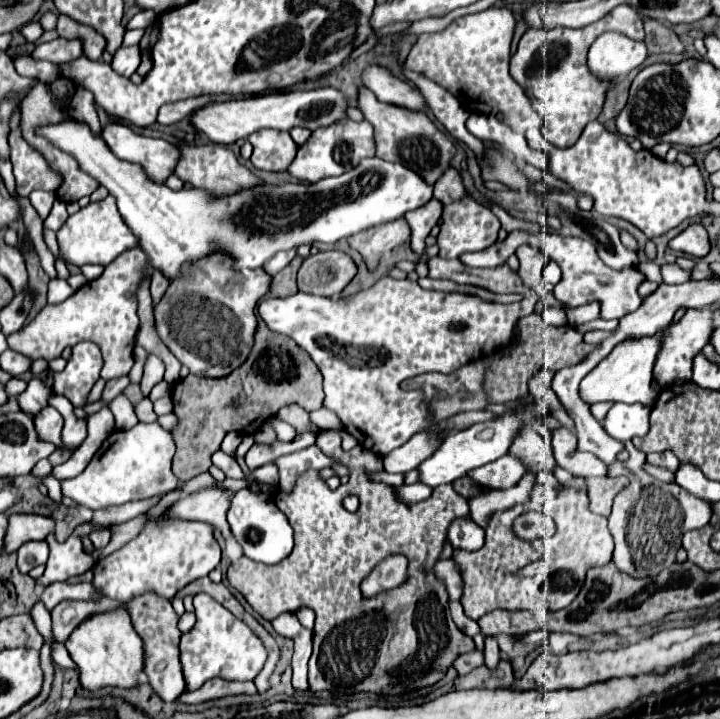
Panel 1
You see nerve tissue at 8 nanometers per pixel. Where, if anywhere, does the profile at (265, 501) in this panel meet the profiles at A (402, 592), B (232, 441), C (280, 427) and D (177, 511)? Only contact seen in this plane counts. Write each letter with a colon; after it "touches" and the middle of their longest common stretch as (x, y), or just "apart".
A: touches (292, 535)
B: apart
C: apart
D: touches (229, 505)

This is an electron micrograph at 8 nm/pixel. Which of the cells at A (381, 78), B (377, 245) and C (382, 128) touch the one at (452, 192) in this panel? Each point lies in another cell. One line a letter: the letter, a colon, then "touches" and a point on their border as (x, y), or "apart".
A: apart
B: apart
C: touches (441, 176)

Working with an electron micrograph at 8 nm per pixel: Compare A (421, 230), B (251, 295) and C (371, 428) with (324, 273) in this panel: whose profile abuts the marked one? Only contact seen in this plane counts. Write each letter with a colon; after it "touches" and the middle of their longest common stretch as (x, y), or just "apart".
A: apart
B: apart
C: touches (318, 294)

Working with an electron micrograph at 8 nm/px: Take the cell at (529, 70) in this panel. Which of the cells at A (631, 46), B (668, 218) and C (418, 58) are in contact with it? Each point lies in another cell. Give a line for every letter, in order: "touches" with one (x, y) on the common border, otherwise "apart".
A: touches (592, 43)
B: touches (568, 146)
C: touches (518, 83)

